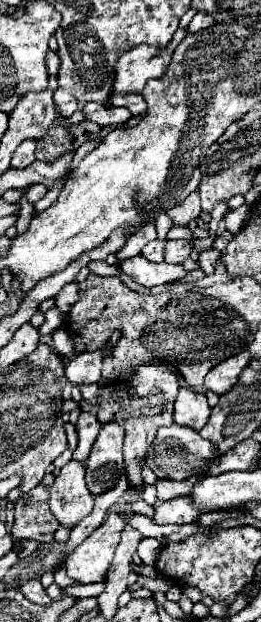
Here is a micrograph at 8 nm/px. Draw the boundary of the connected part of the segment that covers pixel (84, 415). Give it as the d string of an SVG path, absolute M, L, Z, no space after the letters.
M81 412L79 422L77 422L79 446L73 450L73 458L87 460L87 456L89 456L89 452L91 452L91 446L93 446L97 434L99 434L99 430L101 430L99 420L97 420L91 412Z

